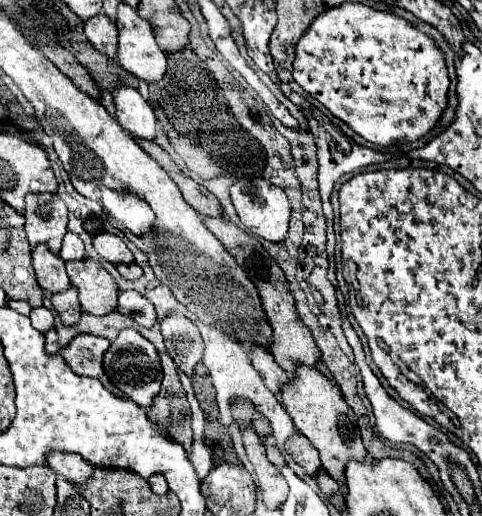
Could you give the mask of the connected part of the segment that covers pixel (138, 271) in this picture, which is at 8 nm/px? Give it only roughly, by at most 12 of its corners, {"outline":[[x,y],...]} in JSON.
{"outline":[[138,263],[116,265],[124,279],[140,279],[142,267]]}

